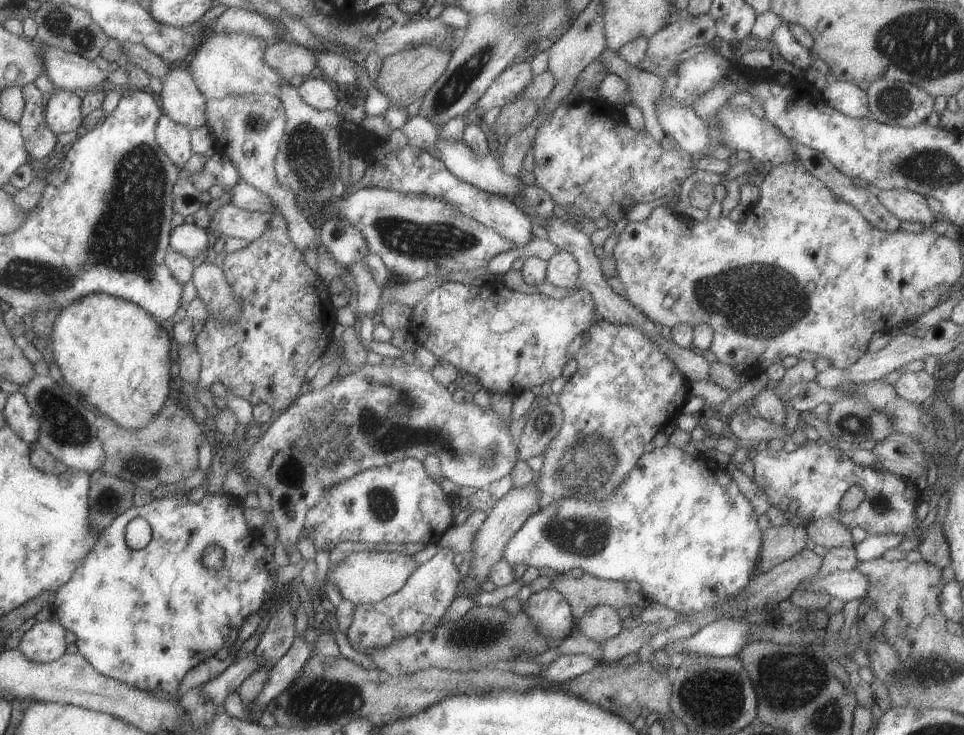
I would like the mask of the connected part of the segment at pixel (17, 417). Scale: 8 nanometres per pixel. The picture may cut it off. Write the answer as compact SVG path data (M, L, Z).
M15 392L15 394L7 396L5 408L3 408L3 420L21 442L37 444L39 424L35 420L33 412L29 410L23 392Z

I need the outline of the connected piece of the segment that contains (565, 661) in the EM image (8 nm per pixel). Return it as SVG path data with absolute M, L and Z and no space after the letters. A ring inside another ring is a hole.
M563 654L557 660L553 660L551 664L547 664L539 672L539 676L555 680L555 682L565 682L565 680L573 680L581 674L591 672L597 664L599 664L599 660L595 660L587 654Z

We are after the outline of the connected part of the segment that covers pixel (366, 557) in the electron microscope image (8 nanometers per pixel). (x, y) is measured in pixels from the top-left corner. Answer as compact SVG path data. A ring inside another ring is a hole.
M351 548L349 556L343 558L337 564L337 568L333 568L327 574L327 578L337 586L343 600L349 600L351 604L355 604L355 602L377 604L383 598L401 590L417 566L421 566L421 564L415 560L415 556L405 556L405 554L397 554L397 552L363 552L363 550Z

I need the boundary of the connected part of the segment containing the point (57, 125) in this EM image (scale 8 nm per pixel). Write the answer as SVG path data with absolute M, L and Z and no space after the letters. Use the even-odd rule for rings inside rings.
M55 90L55 94L47 100L47 114L45 124L55 134L69 134L75 132L79 126L83 126L83 114L81 114L83 98L69 90Z

